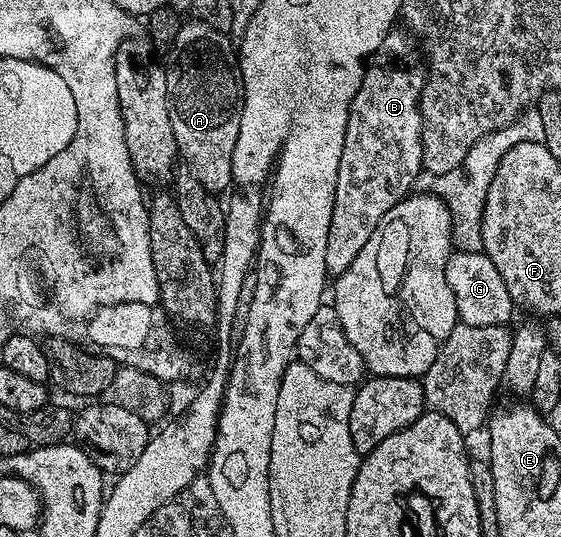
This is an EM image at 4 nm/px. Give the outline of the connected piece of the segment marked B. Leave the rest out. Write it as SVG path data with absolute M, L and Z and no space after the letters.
M393 30L388 32L386 38L382 38L382 46L378 46L376 53L367 61L364 69L364 77L362 78L362 86L357 89L354 94L354 102L348 111L346 134L344 135L344 141L342 142L342 162L338 162L338 186L334 190L334 210L332 211L332 217L330 218L330 234L326 238L326 270L328 271L329 277L338 278L346 270L350 270L350 262L354 262L354 258L358 258L358 253L362 251L362 246L366 246L366 241L370 238L370 234L374 234L378 222L382 222L386 210L390 210L396 203L409 195L409 193L413 191L412 183L414 183L419 176L422 176L424 155L422 154L420 95L424 89L424 83L427 81L428 69L426 67L426 60L422 55L421 49L418 47L417 41L404 30Z

